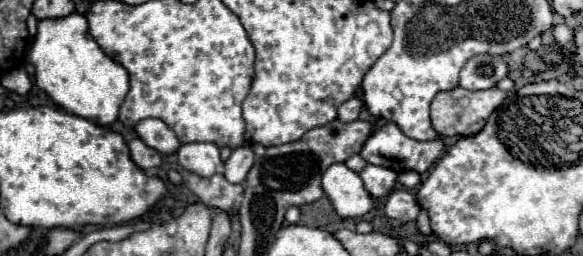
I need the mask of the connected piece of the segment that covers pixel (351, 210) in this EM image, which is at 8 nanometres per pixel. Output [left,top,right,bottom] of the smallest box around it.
[321,164,373,218]

